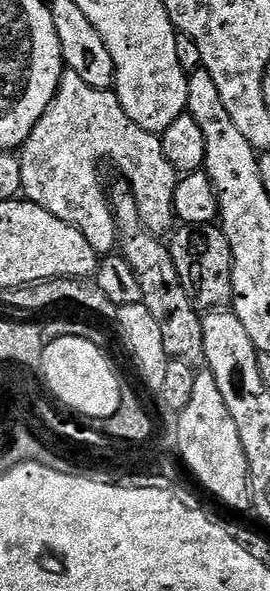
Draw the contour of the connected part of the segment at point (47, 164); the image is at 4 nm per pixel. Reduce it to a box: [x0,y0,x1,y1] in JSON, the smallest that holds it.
[18,68,180,254]

